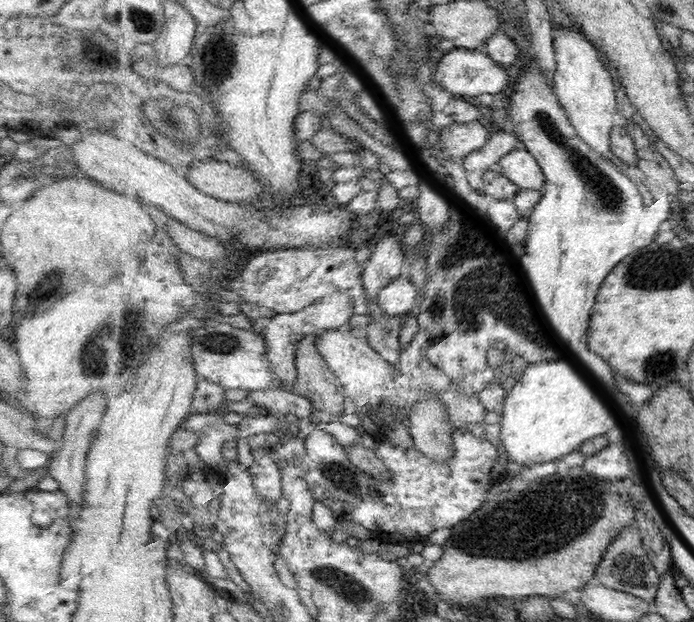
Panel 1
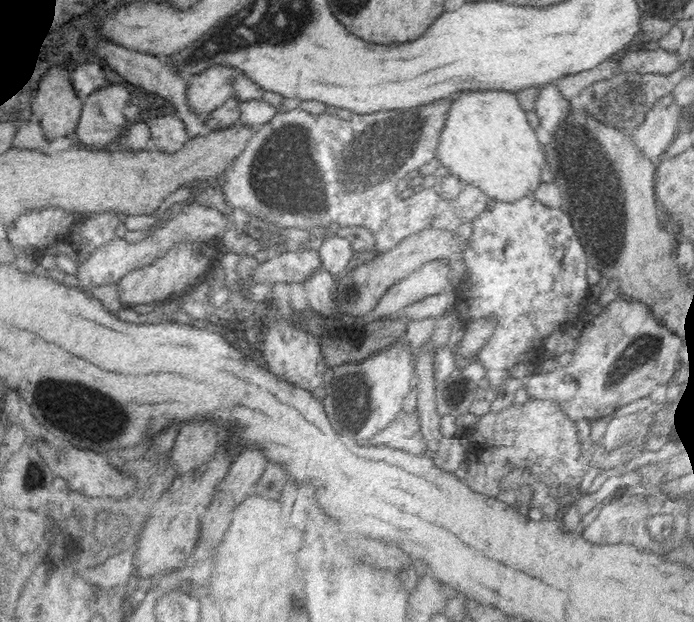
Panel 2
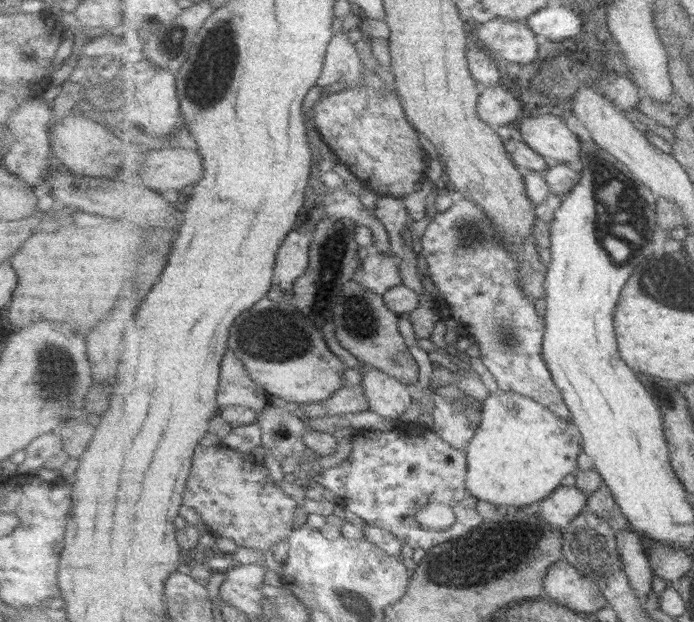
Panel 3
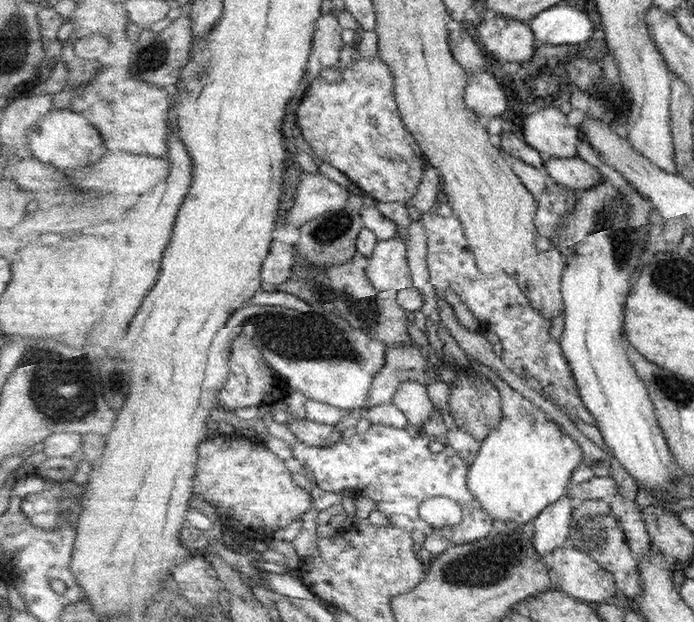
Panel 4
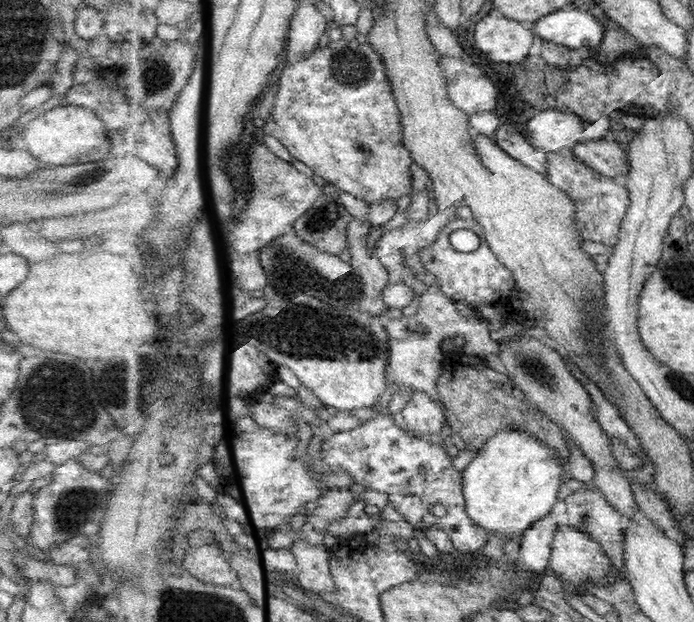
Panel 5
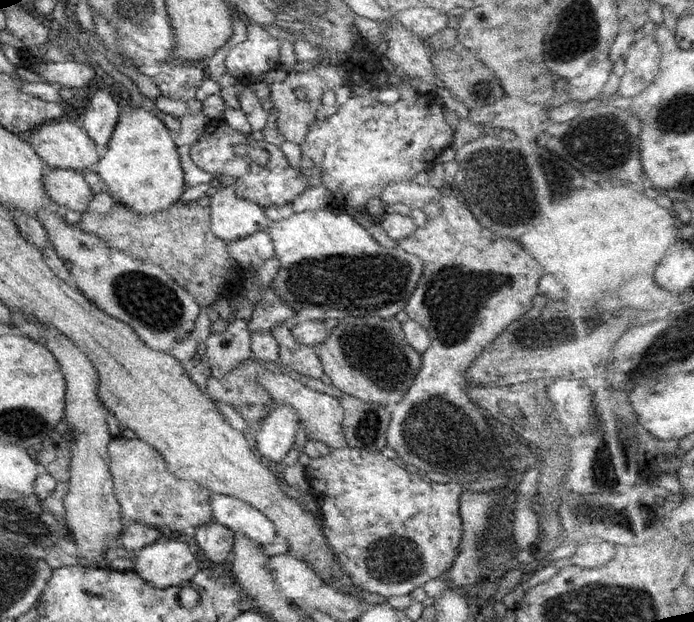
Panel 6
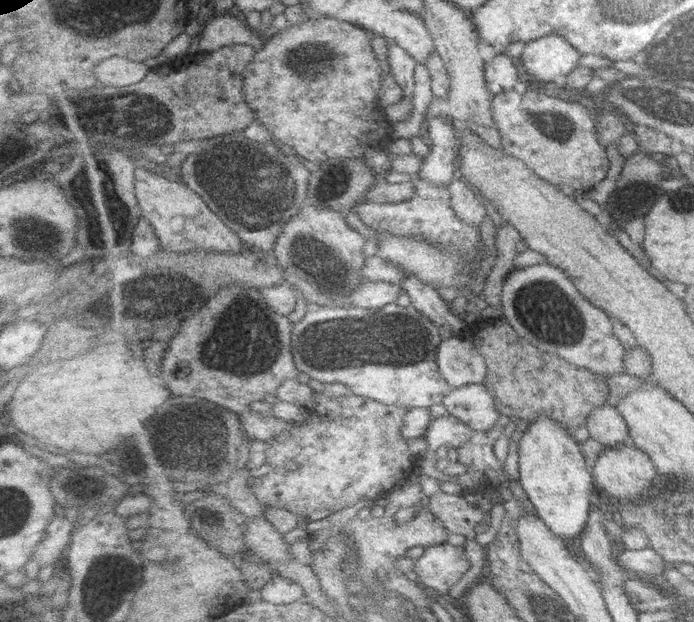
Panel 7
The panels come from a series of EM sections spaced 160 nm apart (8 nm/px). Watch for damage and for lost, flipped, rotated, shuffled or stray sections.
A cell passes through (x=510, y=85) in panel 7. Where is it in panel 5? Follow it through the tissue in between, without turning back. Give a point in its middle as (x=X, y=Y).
(x=508, y=137)

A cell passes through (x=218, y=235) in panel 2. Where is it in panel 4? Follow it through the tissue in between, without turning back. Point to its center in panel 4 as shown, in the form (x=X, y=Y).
(x=328, y=41)

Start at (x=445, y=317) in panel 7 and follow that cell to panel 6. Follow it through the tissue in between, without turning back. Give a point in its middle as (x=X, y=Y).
(x=303, y=359)

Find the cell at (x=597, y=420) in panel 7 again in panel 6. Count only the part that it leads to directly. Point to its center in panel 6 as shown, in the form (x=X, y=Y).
(x=67, y=190)

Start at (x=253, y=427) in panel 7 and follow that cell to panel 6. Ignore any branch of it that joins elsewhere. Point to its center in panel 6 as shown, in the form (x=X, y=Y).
(x=415, y=195)

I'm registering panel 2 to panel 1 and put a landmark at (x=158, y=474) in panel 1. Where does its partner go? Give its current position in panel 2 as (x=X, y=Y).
(x=477, y=507)

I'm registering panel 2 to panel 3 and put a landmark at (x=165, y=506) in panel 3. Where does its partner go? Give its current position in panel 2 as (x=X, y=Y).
(x=515, y=523)

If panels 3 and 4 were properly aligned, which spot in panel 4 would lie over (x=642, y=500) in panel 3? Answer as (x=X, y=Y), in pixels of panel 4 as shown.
(x=652, y=497)

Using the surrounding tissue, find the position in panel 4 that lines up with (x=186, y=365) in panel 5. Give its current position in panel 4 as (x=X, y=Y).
(x=189, y=357)

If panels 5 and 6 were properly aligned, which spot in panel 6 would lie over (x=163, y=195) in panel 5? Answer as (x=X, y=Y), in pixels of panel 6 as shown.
(x=562, y=375)

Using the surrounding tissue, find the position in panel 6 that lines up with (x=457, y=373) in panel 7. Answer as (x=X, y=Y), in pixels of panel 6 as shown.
(x=241, y=247)

